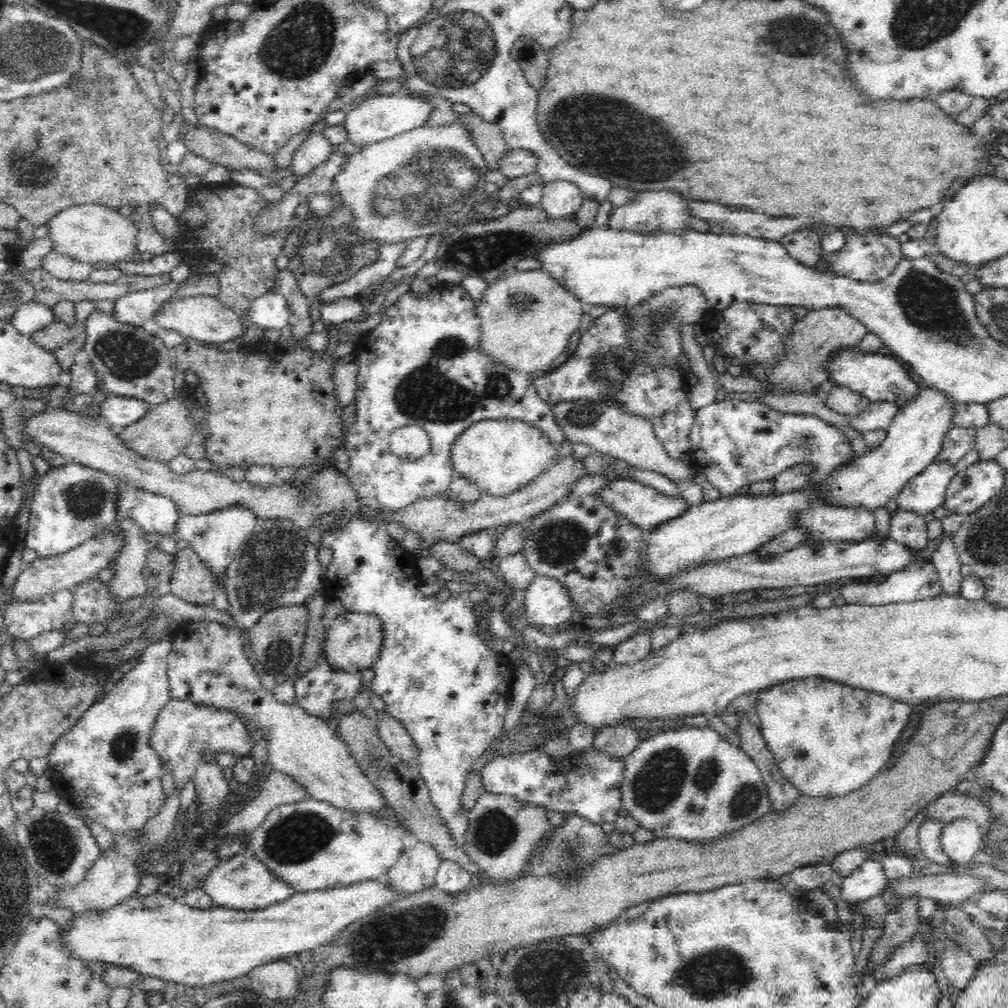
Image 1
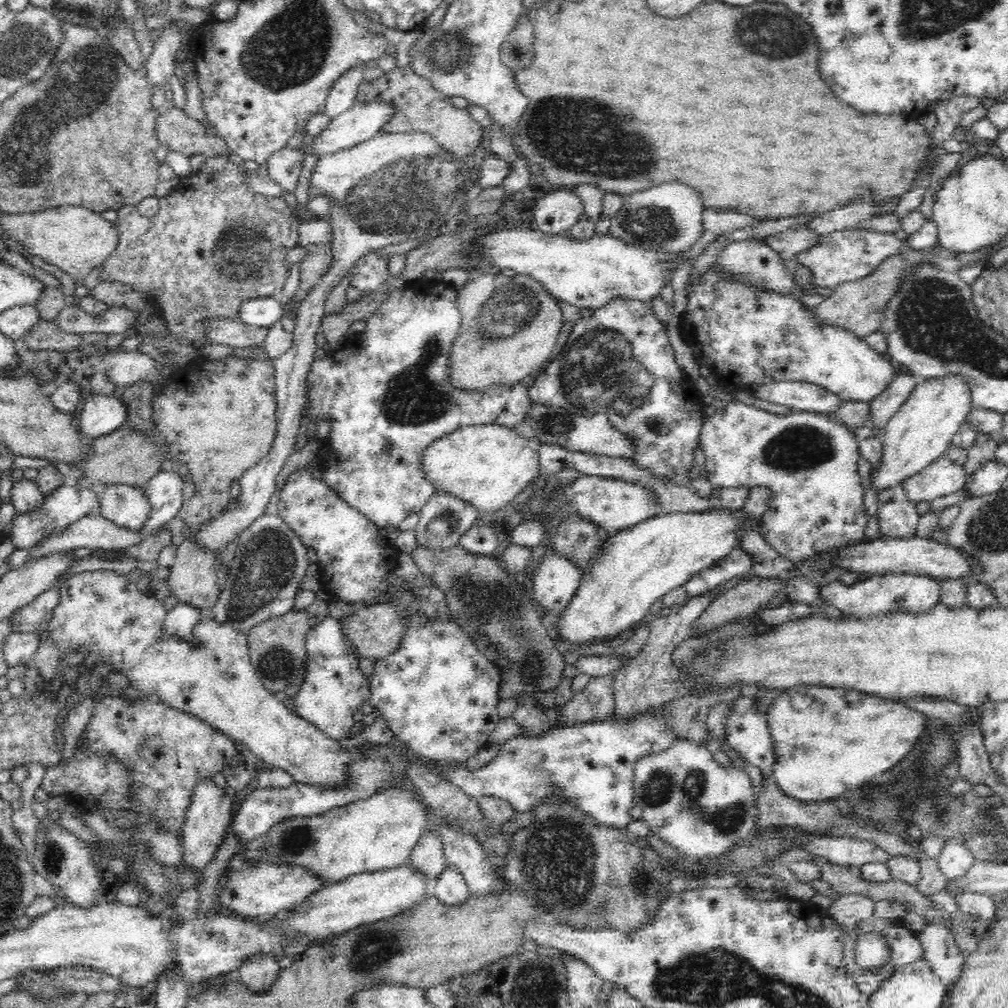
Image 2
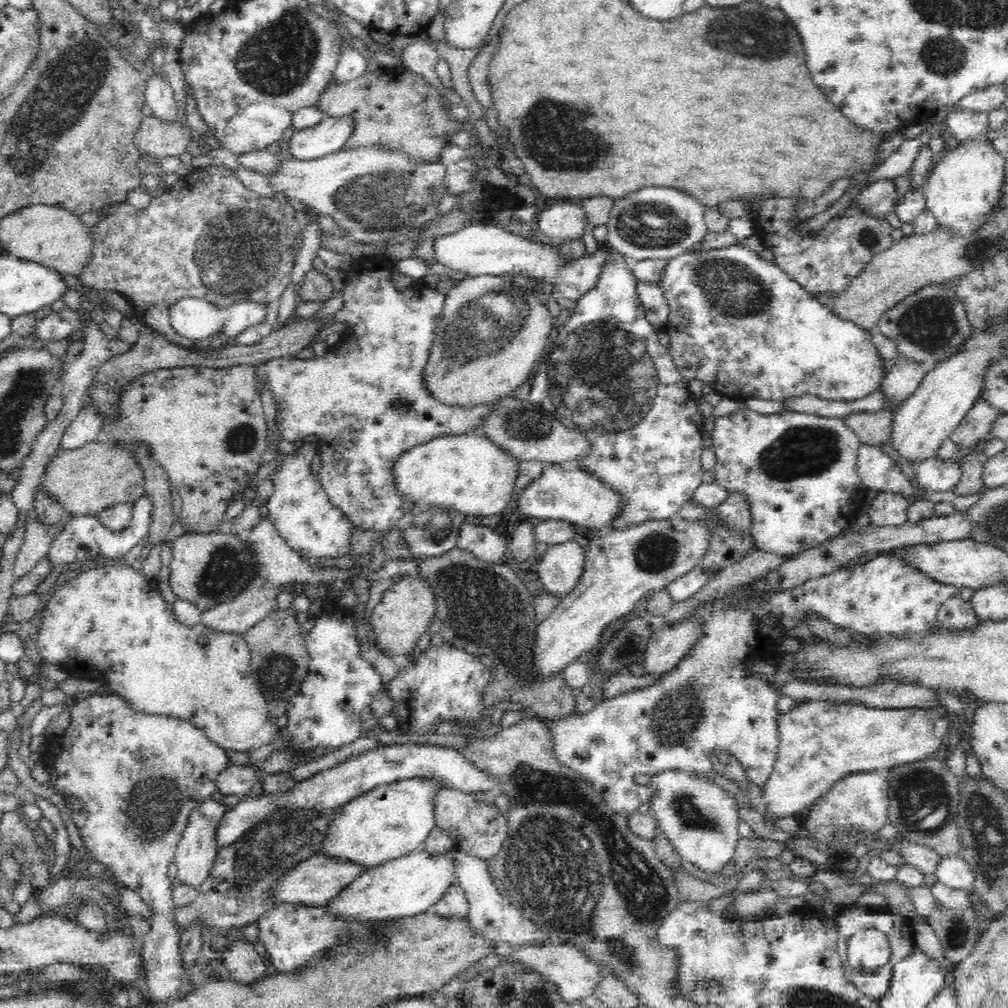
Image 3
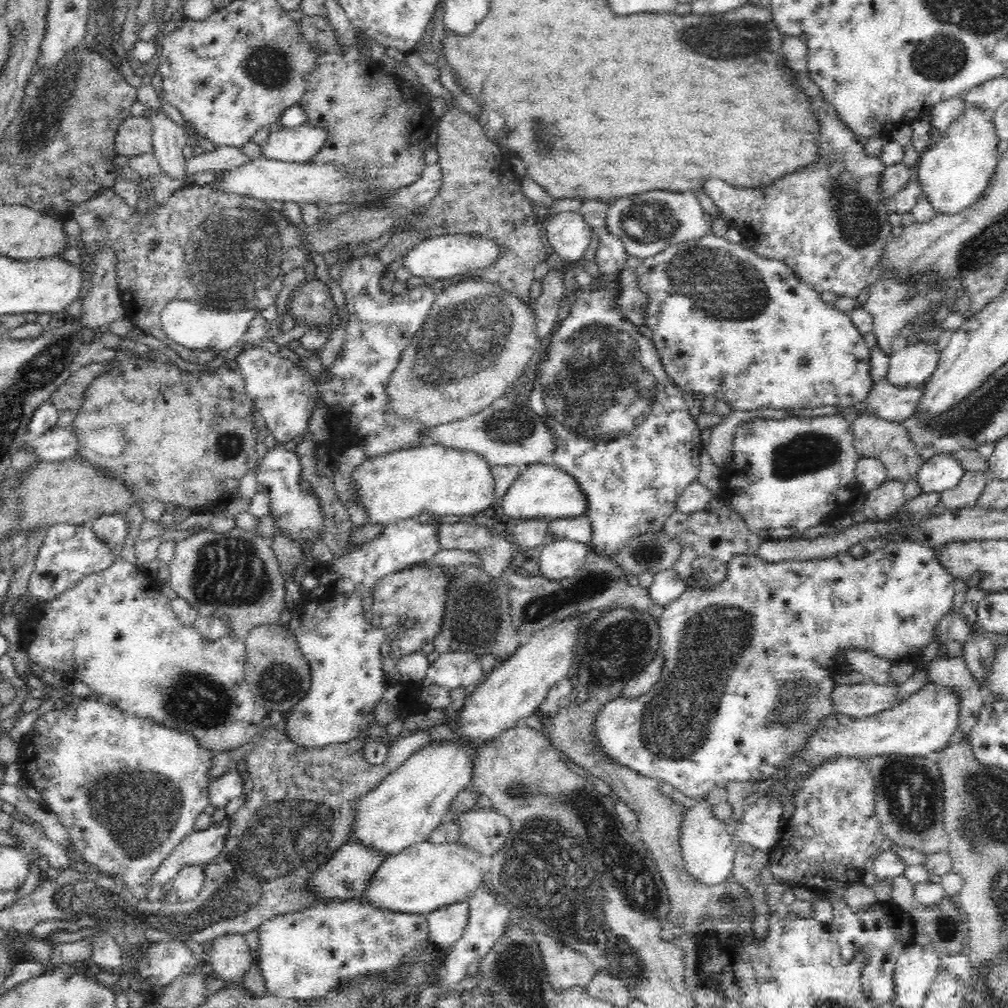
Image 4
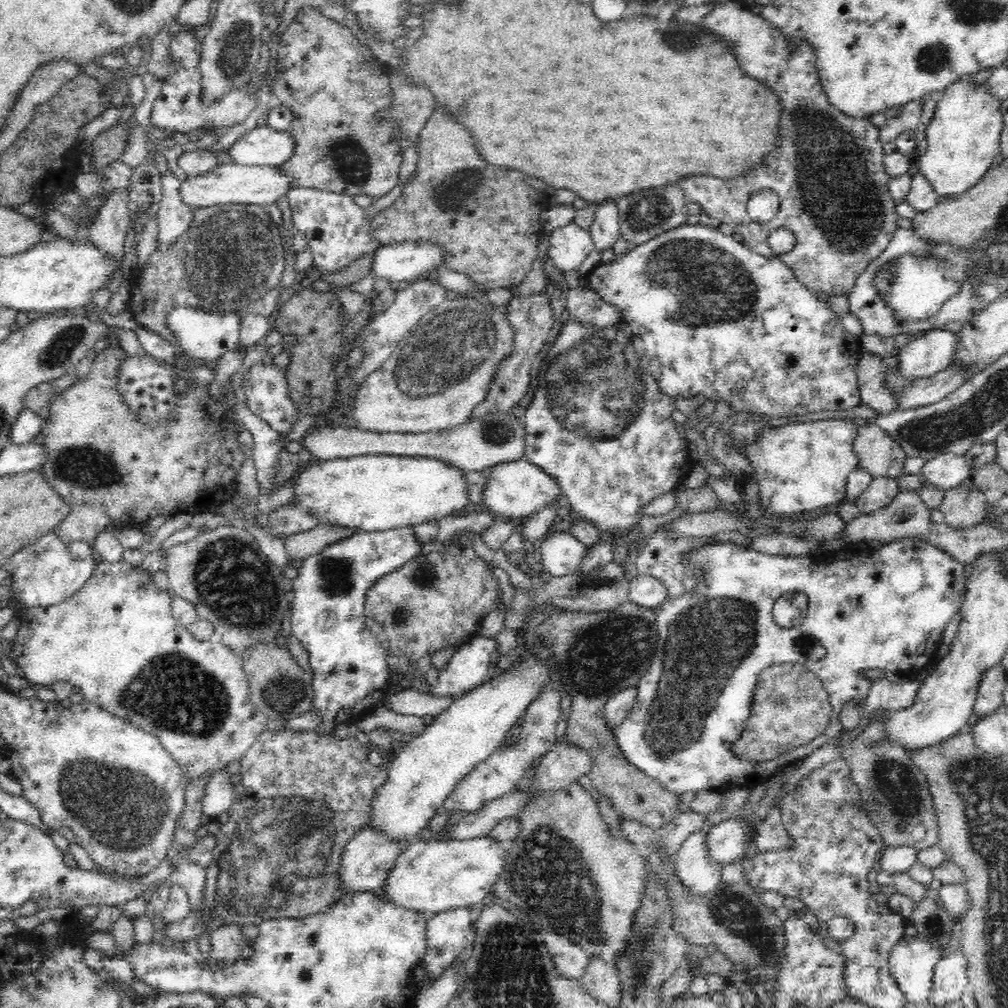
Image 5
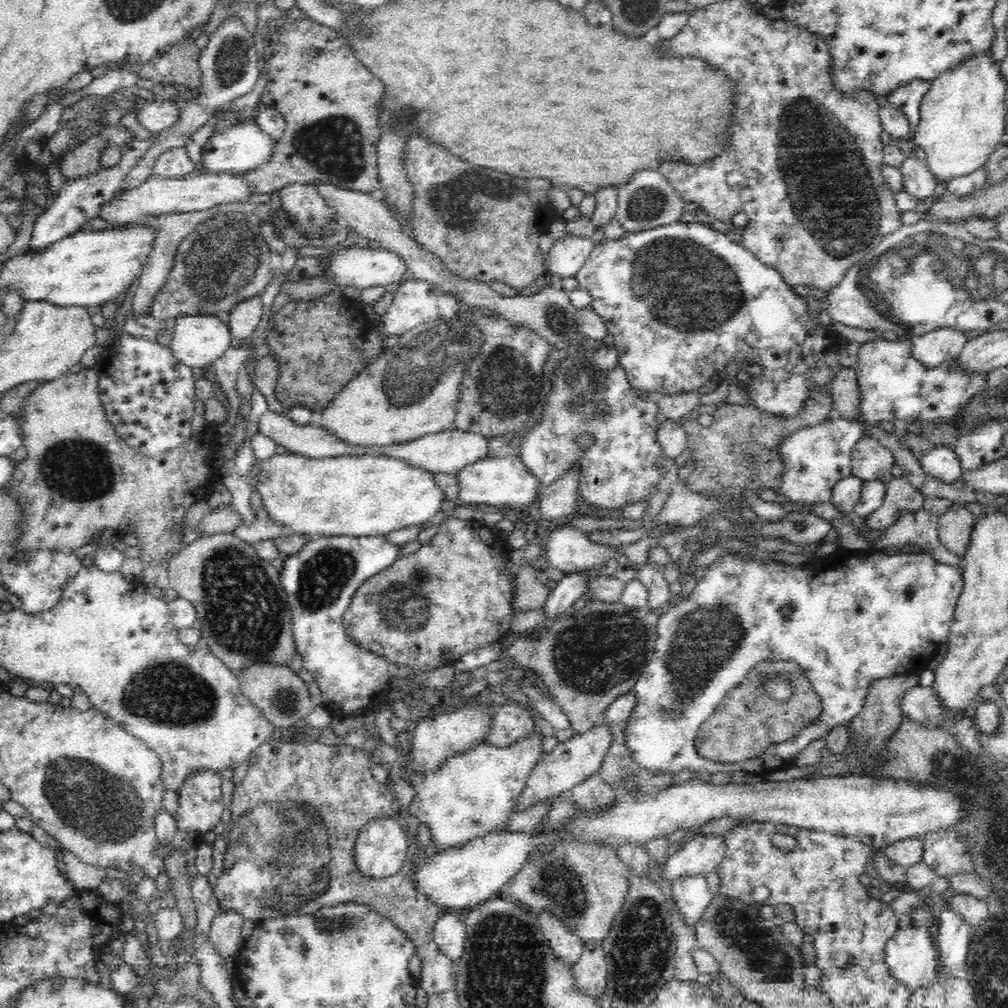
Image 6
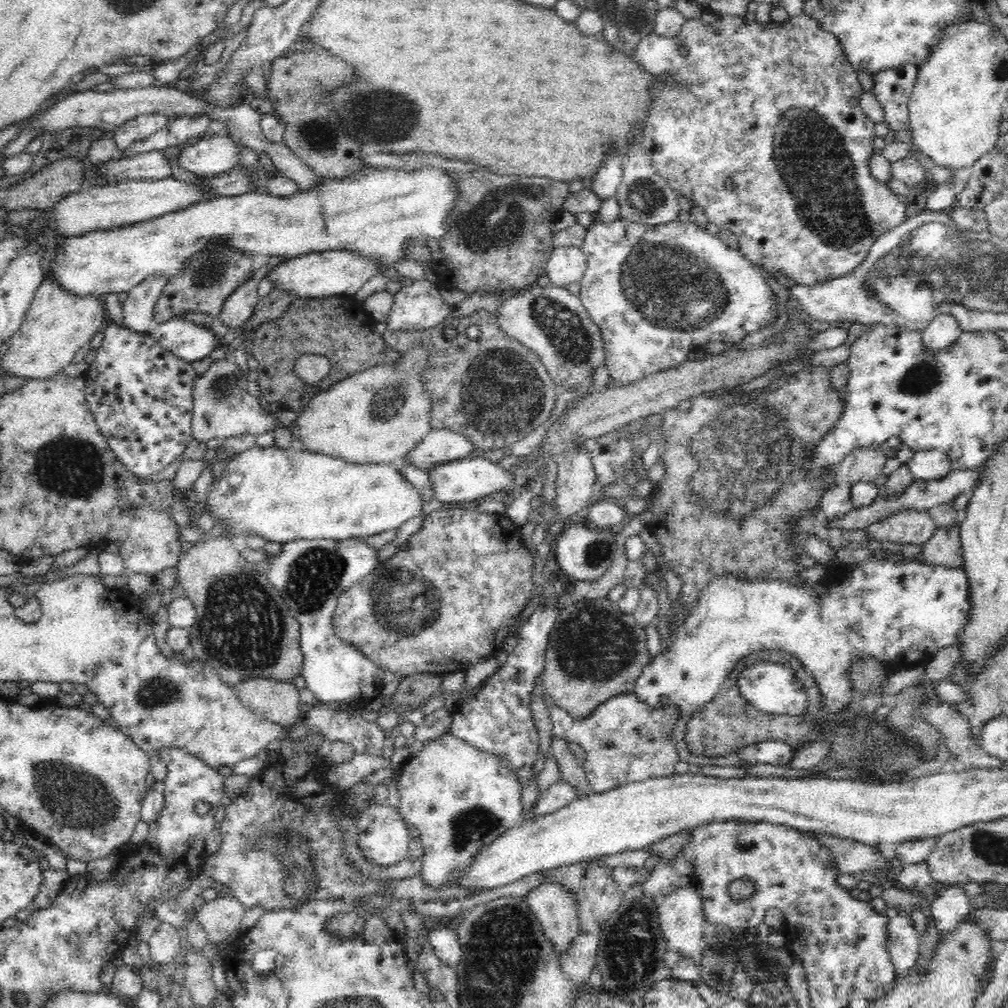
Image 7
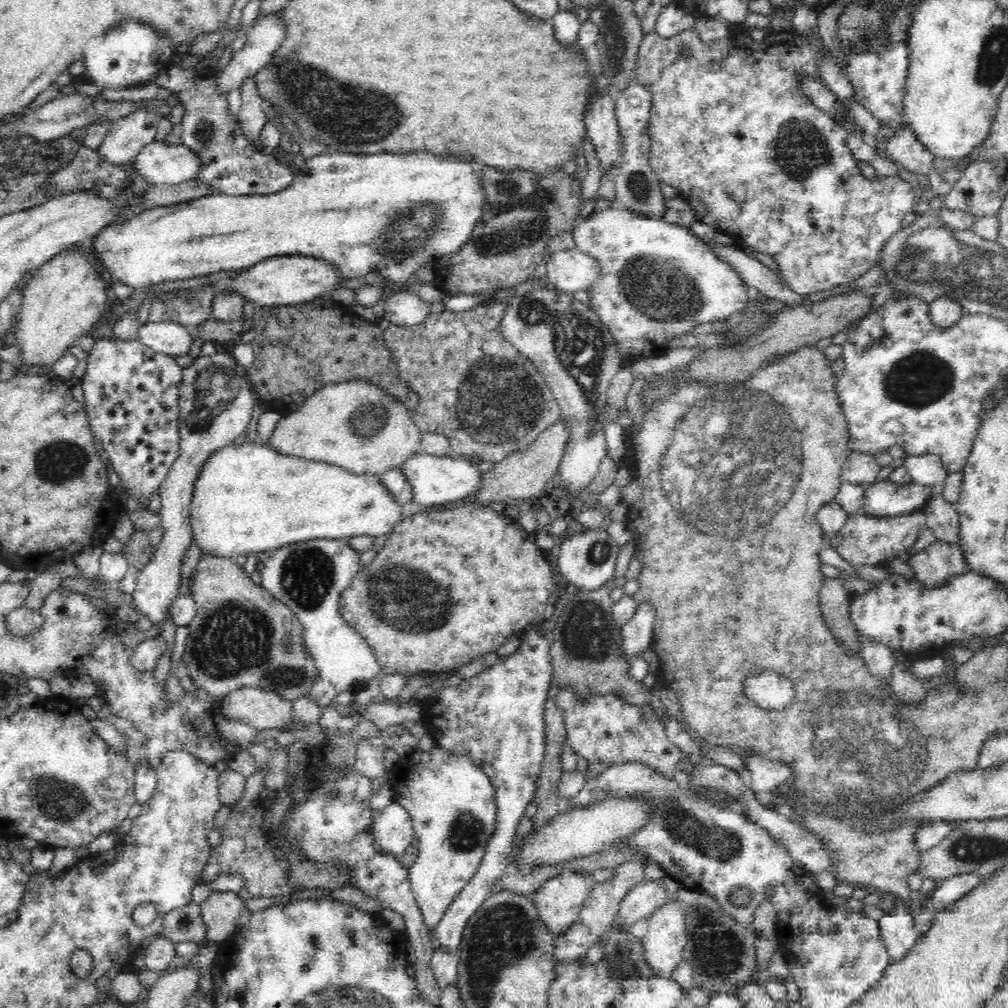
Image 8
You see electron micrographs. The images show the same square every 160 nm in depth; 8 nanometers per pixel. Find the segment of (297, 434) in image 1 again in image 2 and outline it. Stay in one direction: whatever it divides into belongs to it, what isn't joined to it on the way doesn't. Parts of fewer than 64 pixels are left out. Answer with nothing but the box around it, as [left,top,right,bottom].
[152,356,278,534]

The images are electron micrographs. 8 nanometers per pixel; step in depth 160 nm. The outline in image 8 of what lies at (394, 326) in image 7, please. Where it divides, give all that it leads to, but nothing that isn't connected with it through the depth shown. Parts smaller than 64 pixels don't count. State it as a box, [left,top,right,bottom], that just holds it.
[383,287,432,328]

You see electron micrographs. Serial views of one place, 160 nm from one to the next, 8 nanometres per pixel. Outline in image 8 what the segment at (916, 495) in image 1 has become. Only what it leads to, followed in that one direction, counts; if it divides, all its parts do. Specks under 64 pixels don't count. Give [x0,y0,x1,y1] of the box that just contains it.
[904,453,949,485]

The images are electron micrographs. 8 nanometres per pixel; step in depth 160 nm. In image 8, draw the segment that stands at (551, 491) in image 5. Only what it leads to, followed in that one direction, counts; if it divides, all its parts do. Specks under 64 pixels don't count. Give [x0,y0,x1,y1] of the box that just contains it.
[401,451,484,507]

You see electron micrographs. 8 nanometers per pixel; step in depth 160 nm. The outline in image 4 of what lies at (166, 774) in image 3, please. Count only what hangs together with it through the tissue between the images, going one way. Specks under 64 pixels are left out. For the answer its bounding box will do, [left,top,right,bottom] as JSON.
[18,696,214,899]

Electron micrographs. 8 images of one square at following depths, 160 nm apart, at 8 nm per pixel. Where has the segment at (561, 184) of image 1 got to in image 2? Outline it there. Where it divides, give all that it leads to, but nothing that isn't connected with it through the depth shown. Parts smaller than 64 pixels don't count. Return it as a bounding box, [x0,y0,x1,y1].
[529,189,583,234]

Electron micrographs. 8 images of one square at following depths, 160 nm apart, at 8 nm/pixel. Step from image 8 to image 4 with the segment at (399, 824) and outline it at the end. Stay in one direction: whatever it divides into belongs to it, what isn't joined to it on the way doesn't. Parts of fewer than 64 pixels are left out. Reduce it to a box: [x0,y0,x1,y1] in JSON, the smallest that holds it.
[307,842,386,900]

